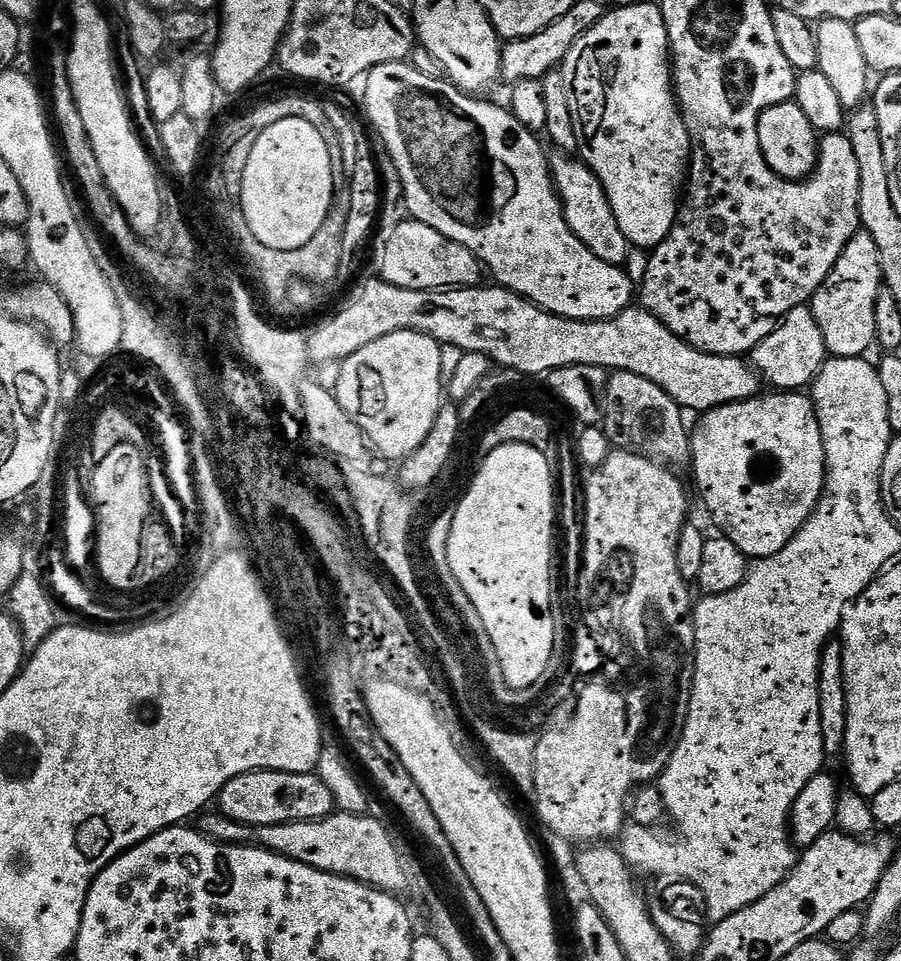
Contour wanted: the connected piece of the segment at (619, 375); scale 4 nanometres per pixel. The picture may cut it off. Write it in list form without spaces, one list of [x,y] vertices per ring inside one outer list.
[[[612,372],[608,378],[607,399],[616,403],[616,408],[620,411],[620,428],[624,431],[624,436],[629,440],[631,447],[642,456],[647,456],[650,460],[663,462],[668,466],[676,464],[687,465],[690,460],[690,428],[684,425],[685,413],[676,401],[662,391],[654,382],[642,378],[633,372]]]

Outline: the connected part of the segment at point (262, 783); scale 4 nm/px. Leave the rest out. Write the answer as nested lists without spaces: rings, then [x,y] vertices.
[[[258,771],[239,775],[223,787],[216,804],[224,816],[254,828],[321,820],[333,815],[336,808],[330,788],[317,773],[286,771]]]

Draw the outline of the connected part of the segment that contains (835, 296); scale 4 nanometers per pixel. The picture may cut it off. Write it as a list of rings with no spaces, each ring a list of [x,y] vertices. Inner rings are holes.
[[[856,232],[854,238],[846,242],[846,250],[842,250],[834,270],[830,270],[826,282],[822,282],[810,301],[814,318],[822,330],[822,338],[826,338],[829,357],[863,357],[867,353],[864,351],[877,343],[876,307],[878,294],[884,287],[878,245],[868,232]]]

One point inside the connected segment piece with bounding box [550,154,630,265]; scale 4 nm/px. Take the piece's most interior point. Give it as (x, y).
(587, 211)

